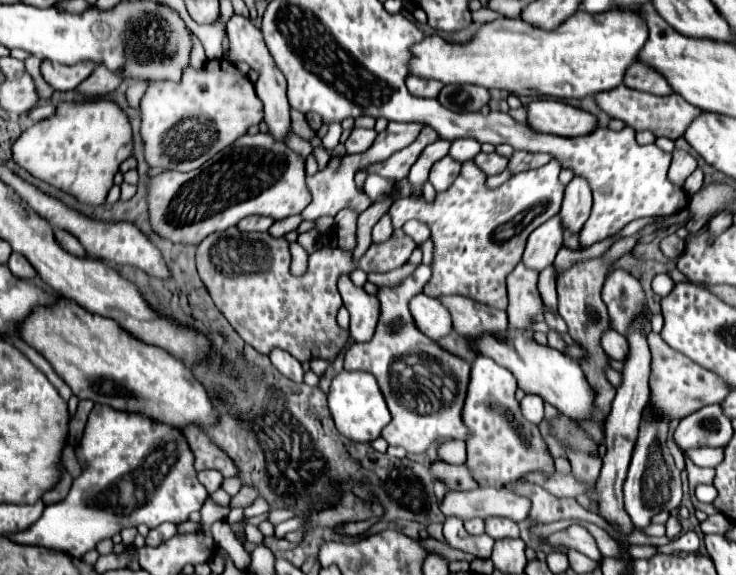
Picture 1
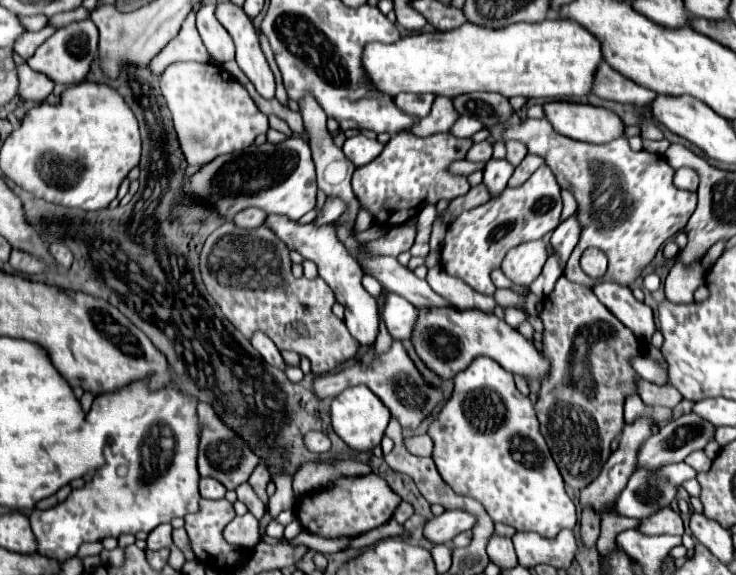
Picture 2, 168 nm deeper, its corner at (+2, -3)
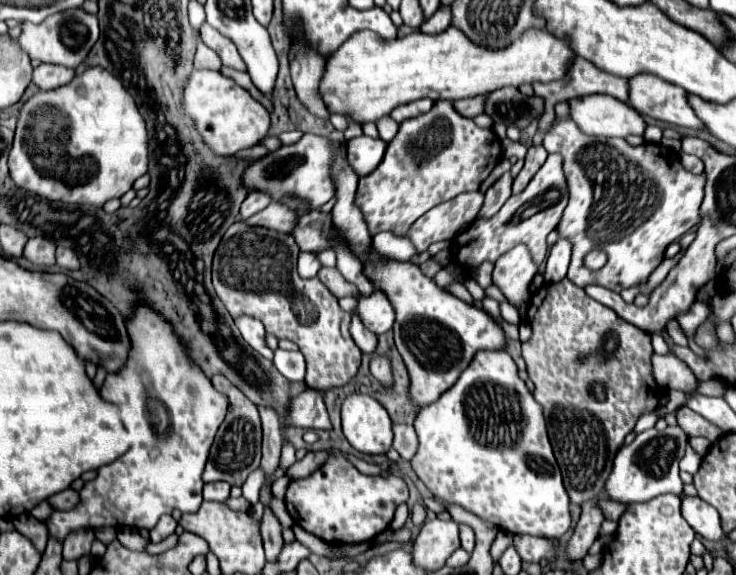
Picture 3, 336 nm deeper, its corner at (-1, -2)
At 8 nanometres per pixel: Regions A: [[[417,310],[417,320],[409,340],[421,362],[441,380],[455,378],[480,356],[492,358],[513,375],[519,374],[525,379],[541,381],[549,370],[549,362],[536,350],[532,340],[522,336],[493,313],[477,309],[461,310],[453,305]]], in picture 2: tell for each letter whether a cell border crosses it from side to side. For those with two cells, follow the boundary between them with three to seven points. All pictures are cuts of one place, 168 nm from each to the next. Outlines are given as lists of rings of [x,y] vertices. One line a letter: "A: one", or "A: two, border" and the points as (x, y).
A: one

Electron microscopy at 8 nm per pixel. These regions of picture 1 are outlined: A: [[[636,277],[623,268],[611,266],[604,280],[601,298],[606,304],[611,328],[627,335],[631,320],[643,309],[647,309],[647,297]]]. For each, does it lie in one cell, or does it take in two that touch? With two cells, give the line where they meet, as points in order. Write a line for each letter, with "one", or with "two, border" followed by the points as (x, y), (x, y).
A: one

